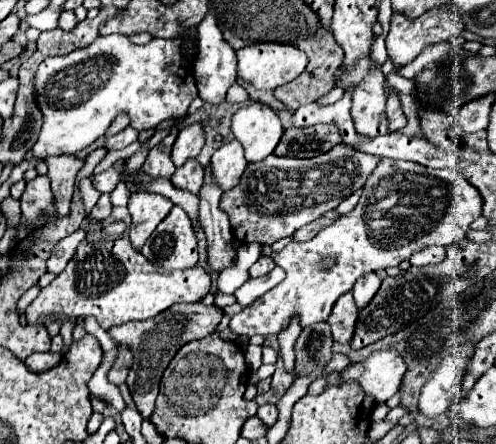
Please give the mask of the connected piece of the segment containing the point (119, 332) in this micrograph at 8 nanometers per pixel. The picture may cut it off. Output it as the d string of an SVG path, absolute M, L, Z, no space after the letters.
M196 301L190 305L172 305L170 309L166 309L166 313L160 313L158 317L152 317L150 321L134 321L134 323L126 323L126 325L116 325L108 331L108 335L118 345L126 345L134 353L134 365L130 369L126 385L130 387L132 399L144 419L150 419L150 415L154 411L160 377L162 377L166 365L170 365L170 361L174 359L174 353L182 345L214 333L222 315L224 313L220 307L204 305L202 301Z

